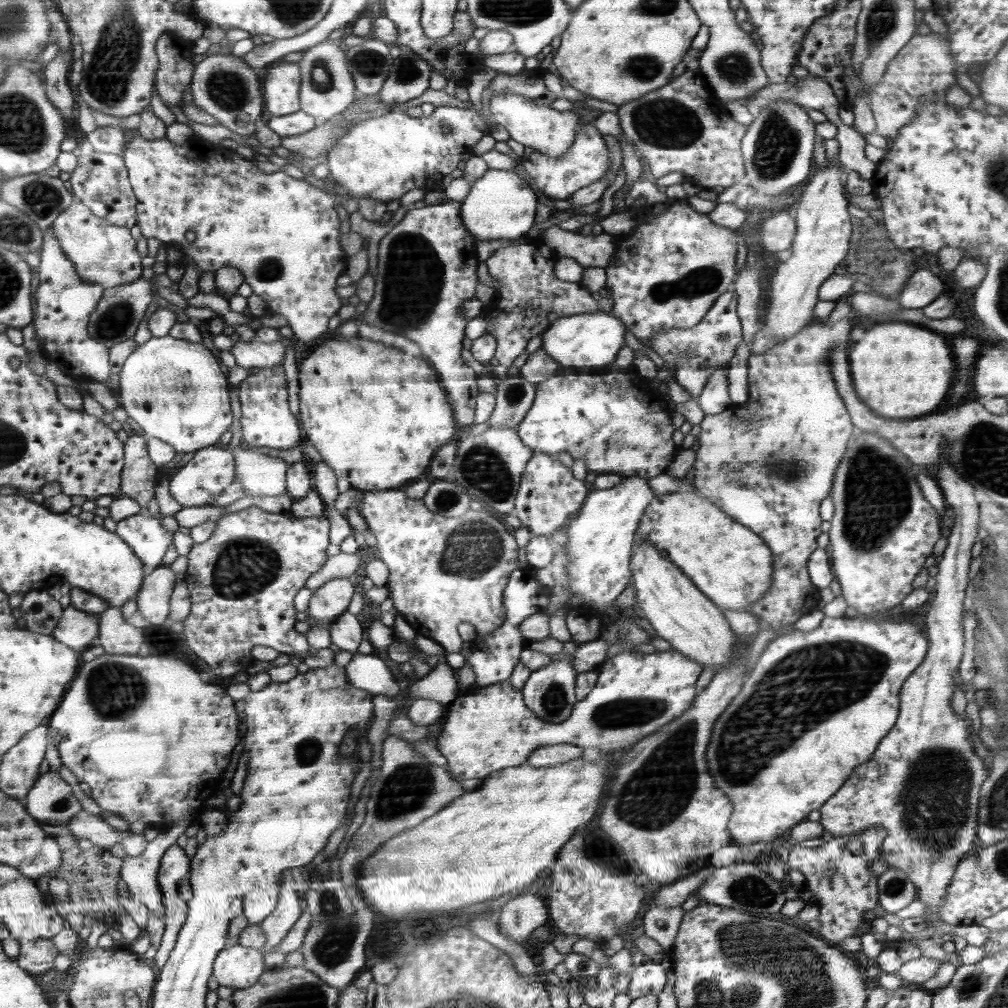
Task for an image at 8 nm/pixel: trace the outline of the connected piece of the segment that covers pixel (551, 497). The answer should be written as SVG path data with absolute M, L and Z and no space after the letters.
M536 453L527 464L523 474L523 482L516 495L516 512L521 526L525 526L532 536L551 537L553 532L566 524L570 514L578 512L586 500L588 488L584 481L573 477L570 468L566 468L560 461L548 453Z

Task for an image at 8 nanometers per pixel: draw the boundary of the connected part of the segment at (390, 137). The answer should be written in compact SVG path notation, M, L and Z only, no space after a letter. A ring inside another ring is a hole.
M435 108L430 116L421 118L410 117L400 109L394 109L386 114L378 114L368 120L360 121L345 131L345 136L331 146L326 160L330 169L329 176L342 187L346 196L351 198L373 198L388 203L400 199L403 194L414 188L432 190L446 174L458 168L460 156L464 152L472 152L472 148L489 133L489 126L482 121L478 112L464 108ZM443 124L452 130L446 134L442 132Z

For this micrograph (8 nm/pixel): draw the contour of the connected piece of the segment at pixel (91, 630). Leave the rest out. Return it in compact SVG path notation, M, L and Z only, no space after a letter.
M71 604L53 636L76 650L86 650L101 636L101 624L101 614L78 611Z

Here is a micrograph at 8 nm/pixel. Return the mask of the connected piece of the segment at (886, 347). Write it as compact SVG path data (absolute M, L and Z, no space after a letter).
M888 322L866 330L864 338L854 344L854 350L850 350L847 356L856 376L856 392L860 392L860 400L868 400L870 408L876 408L880 416L888 418L914 418L934 410L944 400L954 374L952 350L946 340L934 332L910 326L906 322Z

